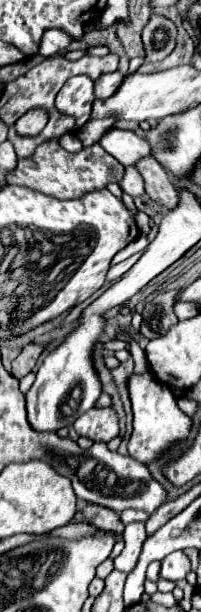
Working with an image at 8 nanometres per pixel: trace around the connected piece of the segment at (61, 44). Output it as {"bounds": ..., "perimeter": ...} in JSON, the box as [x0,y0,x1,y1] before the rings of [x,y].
{"bounds":[38,30,71,58],"perimeter":[[[47,30],[43,34],[43,38],[41,38],[38,53],[45,58],[51,58],[51,56],[63,52],[69,46],[69,42],[71,42],[71,38],[65,32],[61,32],[61,30]]]}

